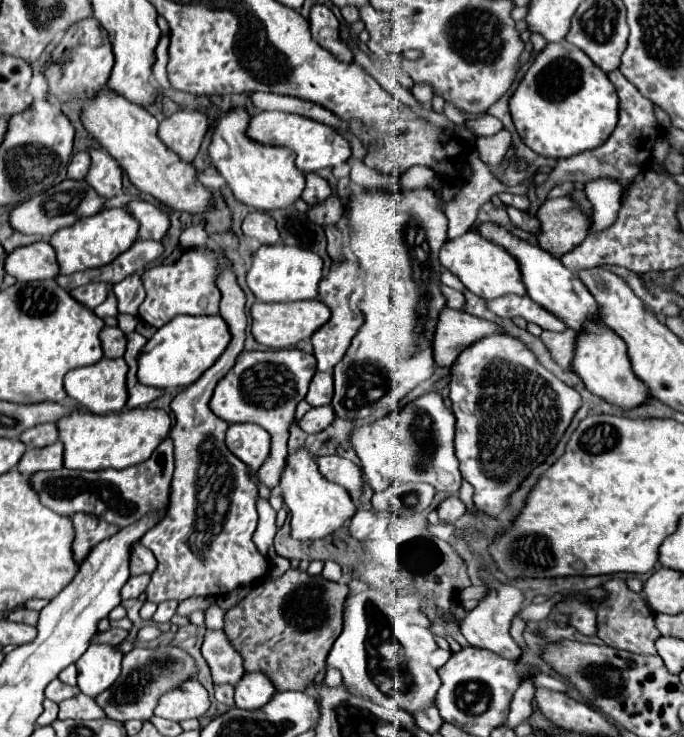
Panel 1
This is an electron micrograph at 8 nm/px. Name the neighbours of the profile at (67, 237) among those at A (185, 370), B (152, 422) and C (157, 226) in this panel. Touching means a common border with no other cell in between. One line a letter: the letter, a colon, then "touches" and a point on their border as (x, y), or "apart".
A: apart
B: apart
C: touches (135, 220)

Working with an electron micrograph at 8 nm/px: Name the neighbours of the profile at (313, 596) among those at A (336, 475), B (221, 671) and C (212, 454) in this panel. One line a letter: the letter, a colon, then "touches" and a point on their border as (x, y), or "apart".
A: apart
B: touches (236, 649)
C: touches (259, 581)

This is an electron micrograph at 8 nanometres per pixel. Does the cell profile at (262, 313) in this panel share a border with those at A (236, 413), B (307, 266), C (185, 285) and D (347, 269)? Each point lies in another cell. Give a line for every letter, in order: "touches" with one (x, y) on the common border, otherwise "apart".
A: touches (282, 348)
B: touches (284, 301)
C: apart
D: touches (329, 317)

